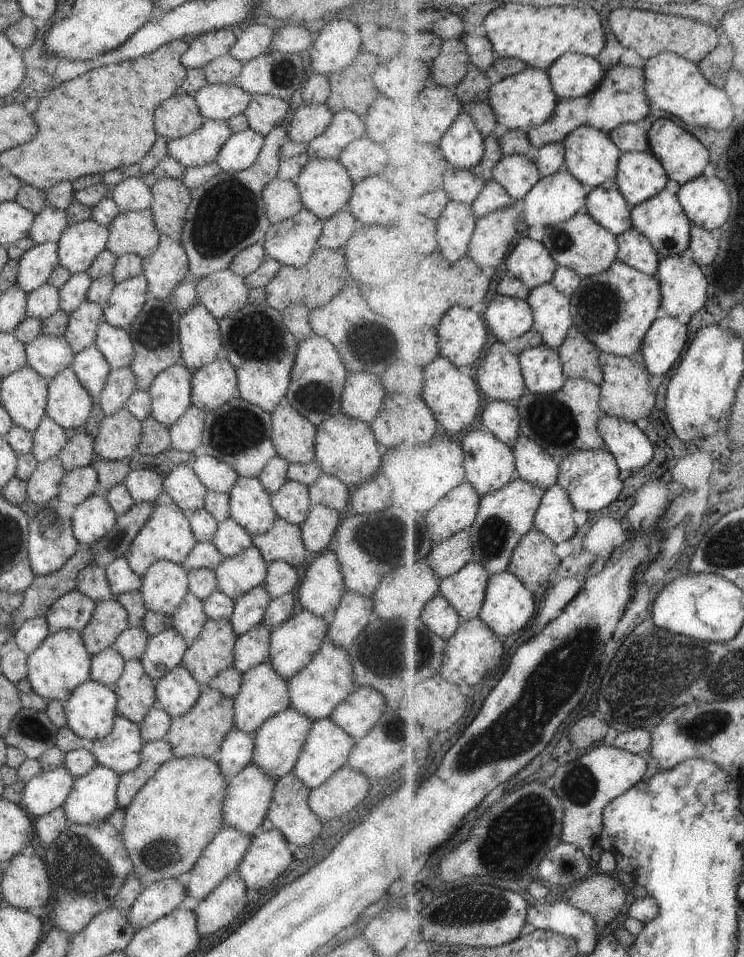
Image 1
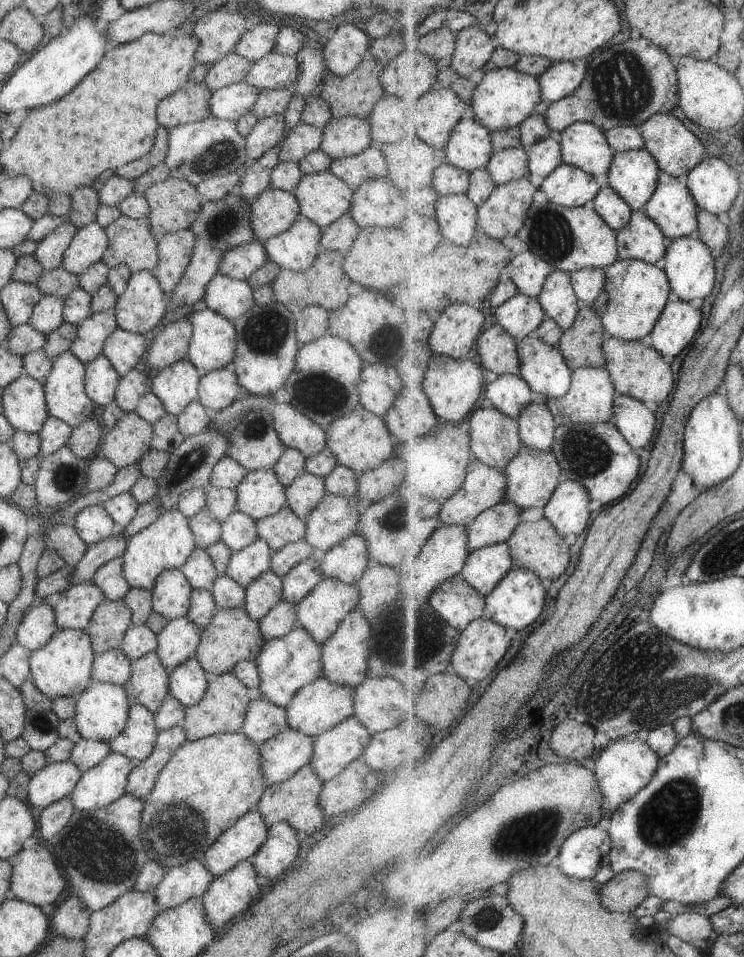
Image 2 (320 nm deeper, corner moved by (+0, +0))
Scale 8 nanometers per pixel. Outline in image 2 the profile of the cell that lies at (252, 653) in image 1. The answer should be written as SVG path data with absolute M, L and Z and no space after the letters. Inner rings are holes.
M281 599L258 621L259 634L264 641L284 636L294 625L295 605Z

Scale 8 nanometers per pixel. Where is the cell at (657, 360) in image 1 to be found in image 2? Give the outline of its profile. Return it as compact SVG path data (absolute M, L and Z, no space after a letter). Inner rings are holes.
M674 297L667 303L655 328L640 341L671 360L677 358L685 348L691 347L693 338L701 330L701 324L701 310L691 302Z

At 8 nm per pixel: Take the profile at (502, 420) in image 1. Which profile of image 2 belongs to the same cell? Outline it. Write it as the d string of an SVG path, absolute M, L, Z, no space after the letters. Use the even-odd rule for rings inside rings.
M518 375L492 376L486 395L489 404L514 419L532 402L533 394L530 384Z

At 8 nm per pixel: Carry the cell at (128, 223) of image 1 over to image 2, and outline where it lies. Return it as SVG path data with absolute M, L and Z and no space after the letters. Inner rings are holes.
M119 215L111 224L105 228L107 237L107 248L101 255L100 261L108 269L117 265L126 266L130 273L137 271L149 271L157 264L158 254L156 249L156 238L151 236L148 218L127 218Z

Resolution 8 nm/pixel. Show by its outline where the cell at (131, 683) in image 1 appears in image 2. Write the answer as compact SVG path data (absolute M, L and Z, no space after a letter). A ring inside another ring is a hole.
M154 652L130 662L131 674L122 687L127 704L143 706L151 714L157 711L160 702L168 697L168 673L161 666Z

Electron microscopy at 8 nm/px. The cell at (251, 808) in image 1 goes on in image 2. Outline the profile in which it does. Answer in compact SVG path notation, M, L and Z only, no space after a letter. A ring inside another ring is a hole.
M285 728L258 746L260 771L266 787L283 782L311 759L314 738Z

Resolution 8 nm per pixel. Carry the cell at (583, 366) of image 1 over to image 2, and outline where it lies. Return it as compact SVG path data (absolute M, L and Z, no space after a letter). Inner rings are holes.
M583 306L575 324L564 331L558 346L571 368L599 368L606 366L602 347L606 339L606 328L598 310Z

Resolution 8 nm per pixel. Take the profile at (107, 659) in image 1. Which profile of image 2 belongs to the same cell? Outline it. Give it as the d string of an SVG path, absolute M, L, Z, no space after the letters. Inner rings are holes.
M107 650L95 655L90 669L91 681L123 687L131 674L130 661L118 650Z

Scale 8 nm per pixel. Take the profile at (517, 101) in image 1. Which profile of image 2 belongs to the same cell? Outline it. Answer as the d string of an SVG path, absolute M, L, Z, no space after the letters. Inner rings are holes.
M515 67L492 70L479 75L476 79L477 86L472 102L473 118L484 124L491 131L502 131L520 125L535 112L535 106L542 100L542 88L538 77L518 71Z

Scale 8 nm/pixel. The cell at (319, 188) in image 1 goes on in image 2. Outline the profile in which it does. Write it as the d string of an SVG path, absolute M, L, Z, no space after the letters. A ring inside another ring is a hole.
M324 170L310 175L302 175L291 194L297 201L299 216L314 222L322 229L337 220L343 213L349 212L353 192L354 189L347 186L340 178L333 176L328 170Z

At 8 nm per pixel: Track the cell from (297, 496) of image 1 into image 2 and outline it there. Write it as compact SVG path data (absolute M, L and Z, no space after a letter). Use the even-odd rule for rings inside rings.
M304 473L284 488L286 506L299 519L305 519L325 496L324 483L313 474Z

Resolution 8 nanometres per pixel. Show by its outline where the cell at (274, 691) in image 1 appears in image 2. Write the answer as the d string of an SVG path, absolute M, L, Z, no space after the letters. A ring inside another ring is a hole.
M297 627L284 636L264 641L257 657L253 660L258 672L259 682L256 687L258 697L271 702L273 706L284 708L303 686L315 678L321 677L320 651L321 645L317 644L315 640L311 640L311 636L307 632L303 632L301 628Z

